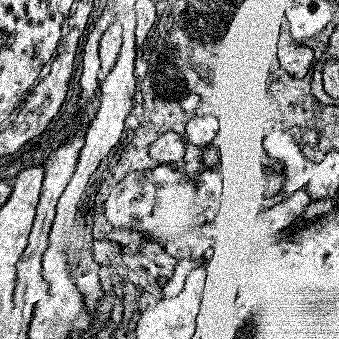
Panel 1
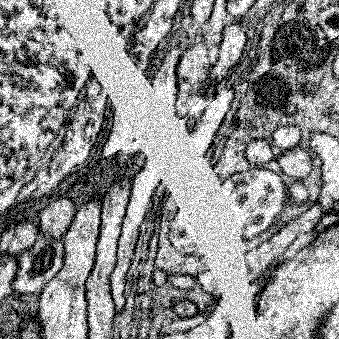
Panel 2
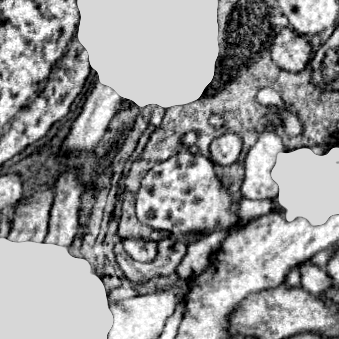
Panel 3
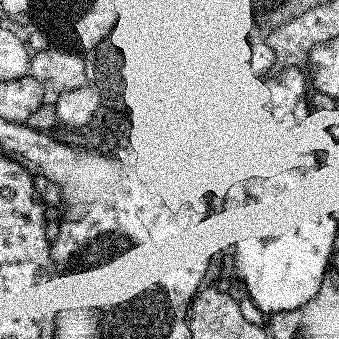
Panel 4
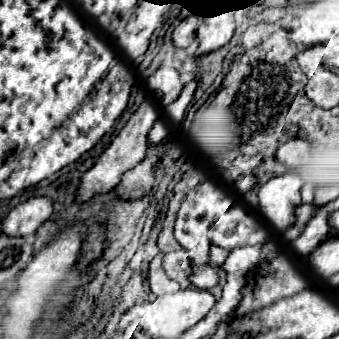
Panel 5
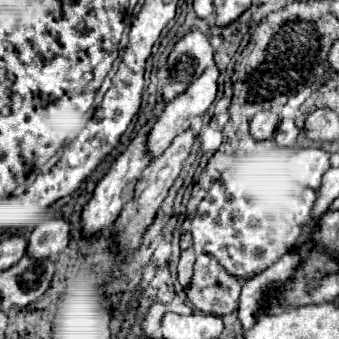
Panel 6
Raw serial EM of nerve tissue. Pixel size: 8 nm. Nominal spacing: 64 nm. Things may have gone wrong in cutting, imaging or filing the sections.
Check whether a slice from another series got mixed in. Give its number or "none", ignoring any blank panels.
4

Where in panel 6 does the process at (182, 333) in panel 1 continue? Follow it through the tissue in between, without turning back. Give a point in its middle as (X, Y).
(189, 332)

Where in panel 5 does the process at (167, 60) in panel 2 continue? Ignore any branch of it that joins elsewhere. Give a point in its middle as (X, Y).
(130, 146)

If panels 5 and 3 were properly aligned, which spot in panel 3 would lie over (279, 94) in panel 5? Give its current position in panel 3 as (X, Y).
(266, 36)

